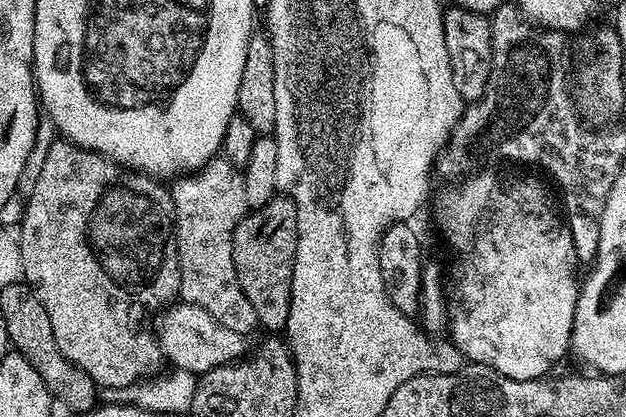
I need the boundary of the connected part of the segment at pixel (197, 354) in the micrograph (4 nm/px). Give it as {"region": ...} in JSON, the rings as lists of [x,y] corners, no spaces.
{"region":[[[176,301],[168,305],[159,316],[159,350],[168,363],[172,362],[170,365],[176,370],[201,376],[218,366],[238,363],[248,353],[248,339],[244,335],[221,324],[216,318],[209,316],[205,308],[194,306],[191,302]]]}

